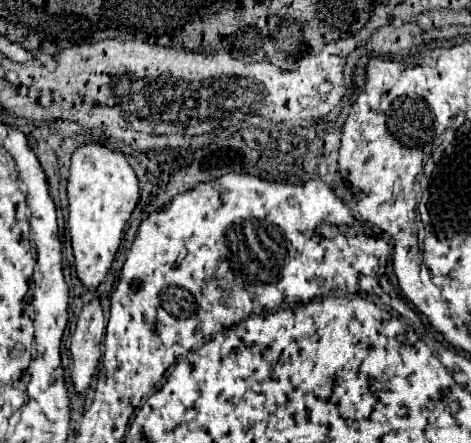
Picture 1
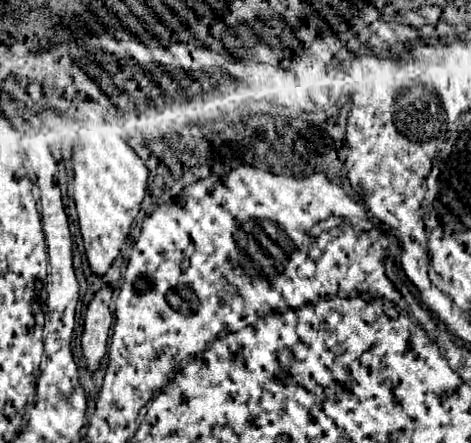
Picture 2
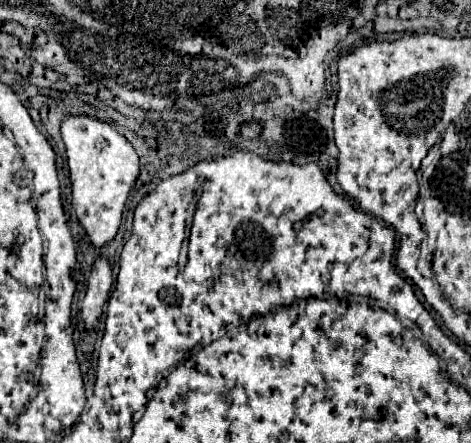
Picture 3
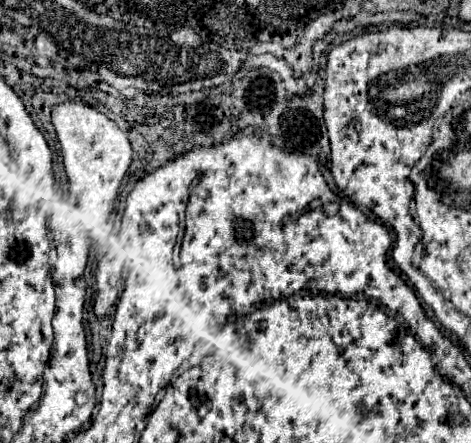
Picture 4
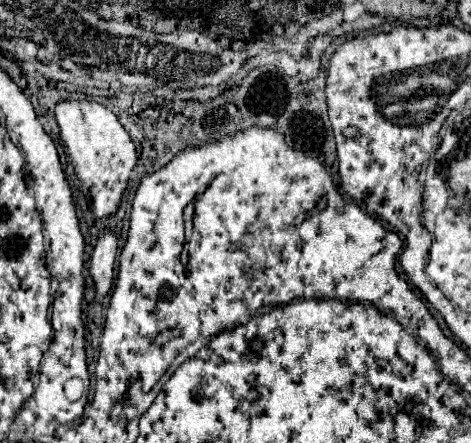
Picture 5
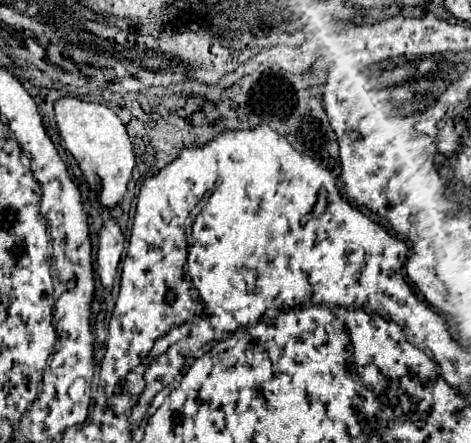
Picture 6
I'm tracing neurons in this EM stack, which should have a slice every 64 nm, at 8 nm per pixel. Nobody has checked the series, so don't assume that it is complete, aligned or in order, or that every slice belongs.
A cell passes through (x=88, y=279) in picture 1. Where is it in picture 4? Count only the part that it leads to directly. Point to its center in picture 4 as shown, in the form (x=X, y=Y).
(x=96, y=154)

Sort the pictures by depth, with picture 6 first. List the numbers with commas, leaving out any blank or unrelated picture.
6, 5, 4, 3, 2, 1

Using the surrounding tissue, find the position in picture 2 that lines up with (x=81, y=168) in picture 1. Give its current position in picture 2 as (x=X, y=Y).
(x=89, y=167)

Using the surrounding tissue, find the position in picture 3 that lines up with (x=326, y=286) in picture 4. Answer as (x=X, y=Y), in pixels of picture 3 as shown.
(x=333, y=291)

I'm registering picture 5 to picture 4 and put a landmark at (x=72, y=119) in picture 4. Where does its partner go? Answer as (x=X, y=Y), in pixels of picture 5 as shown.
(x=79, y=124)

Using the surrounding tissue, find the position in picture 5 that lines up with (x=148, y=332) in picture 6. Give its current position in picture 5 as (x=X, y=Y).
(x=145, y=326)

